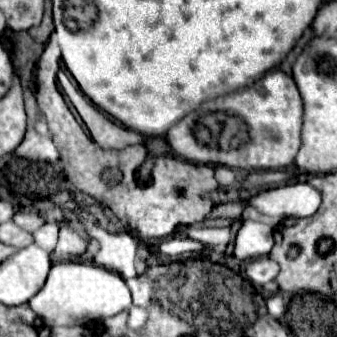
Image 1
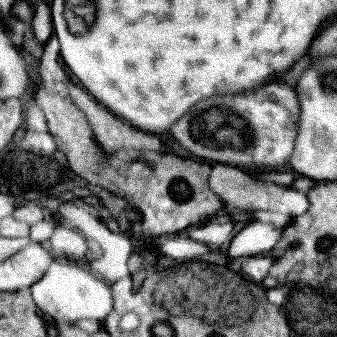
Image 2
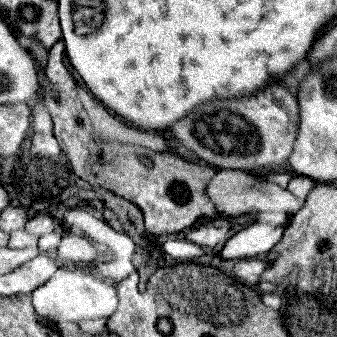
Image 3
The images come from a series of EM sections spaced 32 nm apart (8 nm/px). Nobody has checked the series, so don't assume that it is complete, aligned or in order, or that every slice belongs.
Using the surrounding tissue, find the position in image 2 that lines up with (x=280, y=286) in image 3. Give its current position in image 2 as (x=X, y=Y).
(x=282, y=280)

